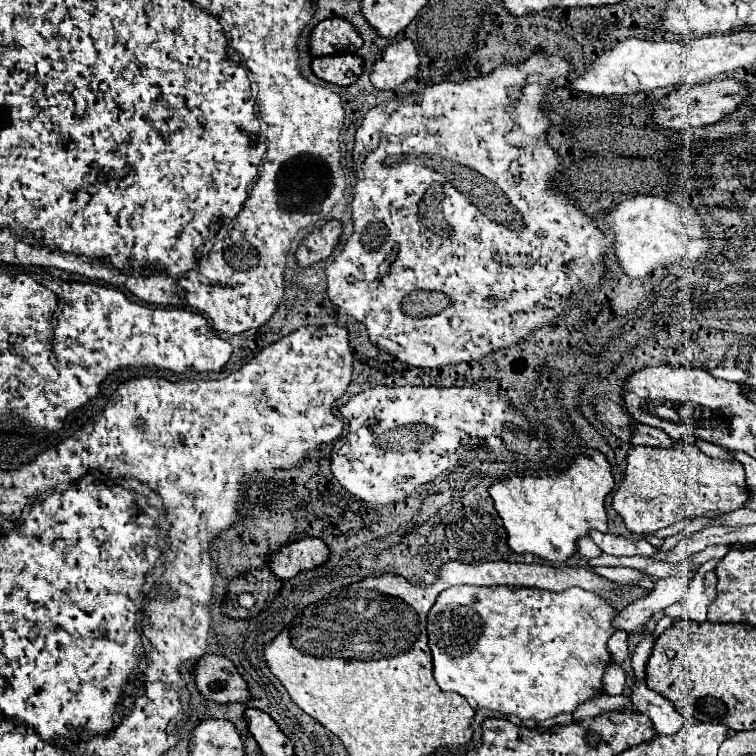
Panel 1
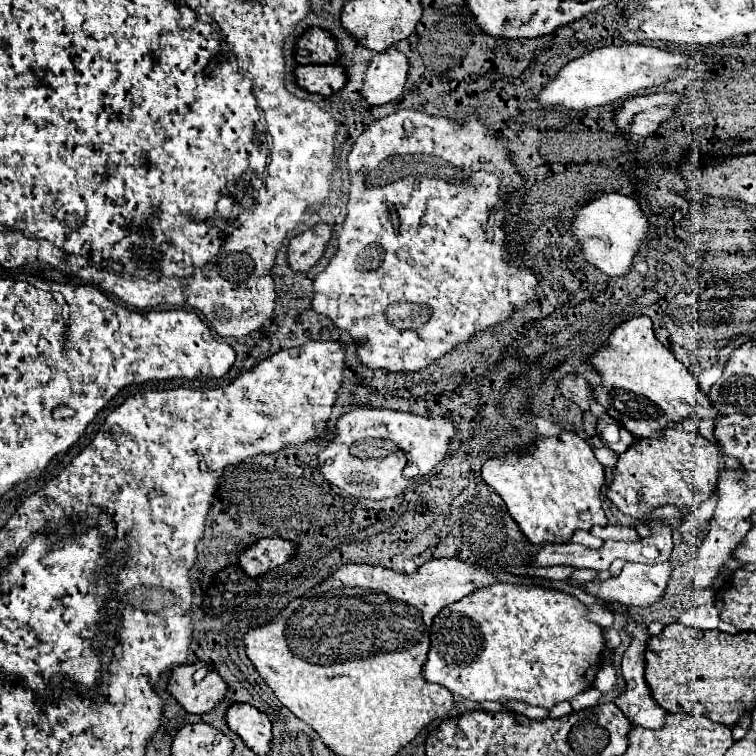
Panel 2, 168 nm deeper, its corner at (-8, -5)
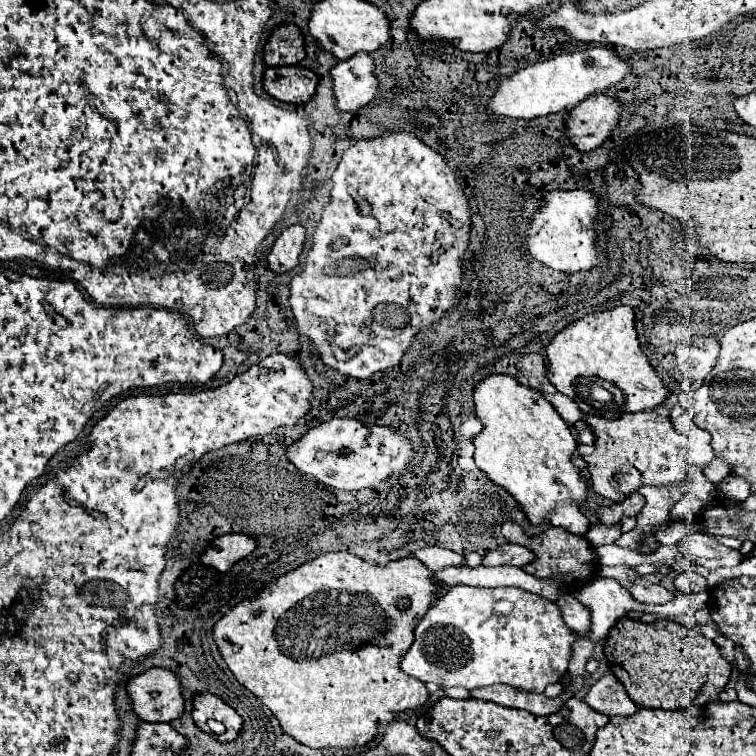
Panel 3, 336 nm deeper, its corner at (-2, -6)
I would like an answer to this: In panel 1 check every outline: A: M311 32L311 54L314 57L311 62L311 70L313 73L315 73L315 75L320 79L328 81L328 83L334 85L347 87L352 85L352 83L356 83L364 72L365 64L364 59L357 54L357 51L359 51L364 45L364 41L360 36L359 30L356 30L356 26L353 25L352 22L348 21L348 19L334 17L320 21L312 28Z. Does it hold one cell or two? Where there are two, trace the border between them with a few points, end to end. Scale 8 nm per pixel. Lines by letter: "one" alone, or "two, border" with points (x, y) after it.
A: two, border (356, 53), (341, 52), (339, 54), (328, 54), (314, 58)

